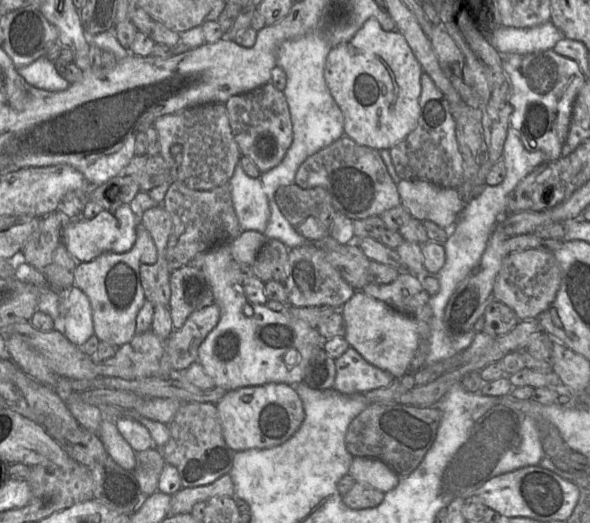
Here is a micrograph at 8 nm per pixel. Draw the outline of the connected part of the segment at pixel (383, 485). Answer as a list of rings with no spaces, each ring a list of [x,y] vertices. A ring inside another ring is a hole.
[[[354,456],[348,474],[357,483],[368,484],[383,493],[394,489],[401,479],[399,475],[381,460],[360,456]]]

